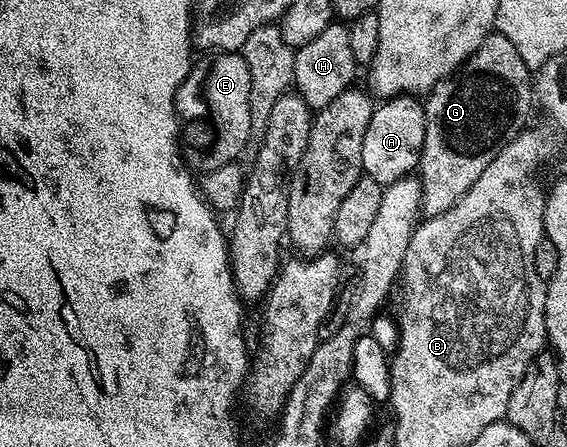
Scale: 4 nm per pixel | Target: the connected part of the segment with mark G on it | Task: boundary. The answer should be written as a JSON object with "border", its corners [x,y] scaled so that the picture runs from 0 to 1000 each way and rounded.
{"border":[[[877,67],[864,74],[847,94],[822,141],[797,170],[760,197],[748,224],[751,280],[748,282],[748,327],[744,360],[737,365],[735,391],[744,407],[744,483],[783,479],[825,425],[832,425],[832,407],[854,389],[854,380],[882,345],[882,336],[898,313],[908,313],[915,295],[929,284],[928,266],[935,260],[935,224],[938,233],[938,154],[917,130],[910,103],[896,94]]]}

